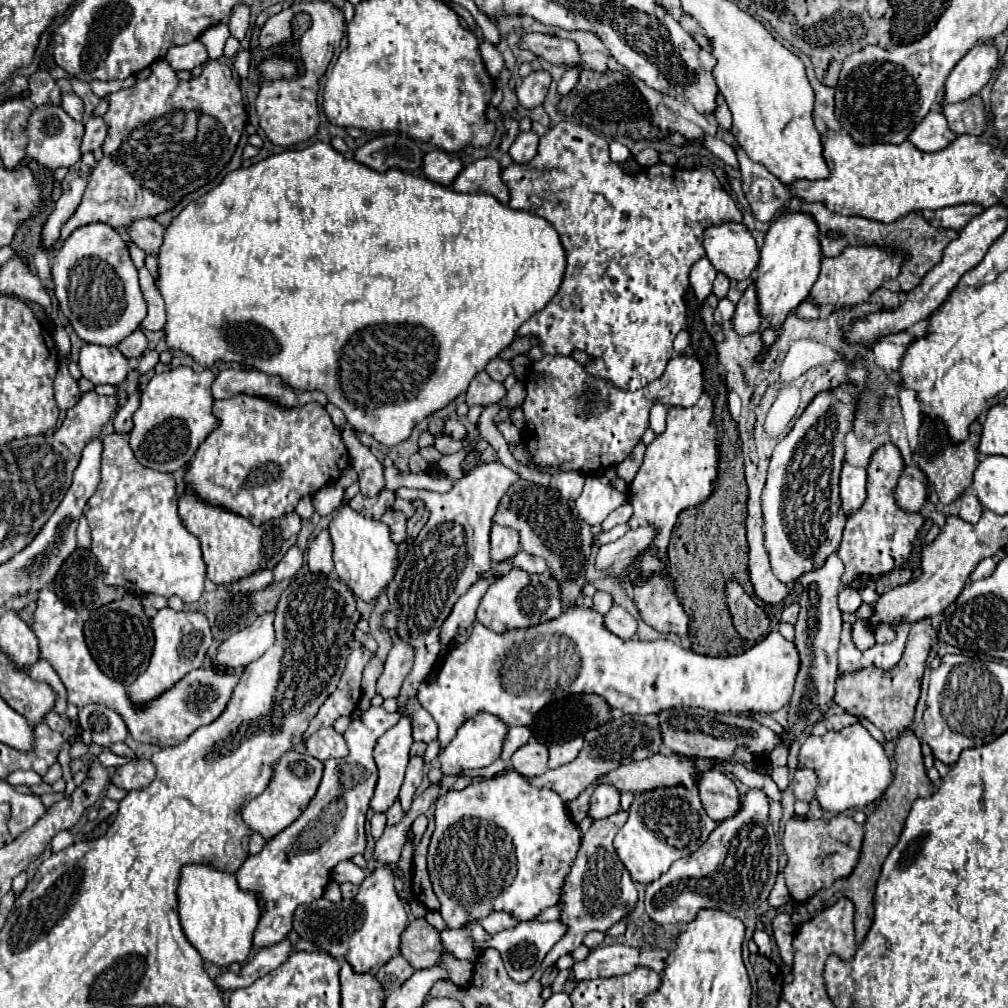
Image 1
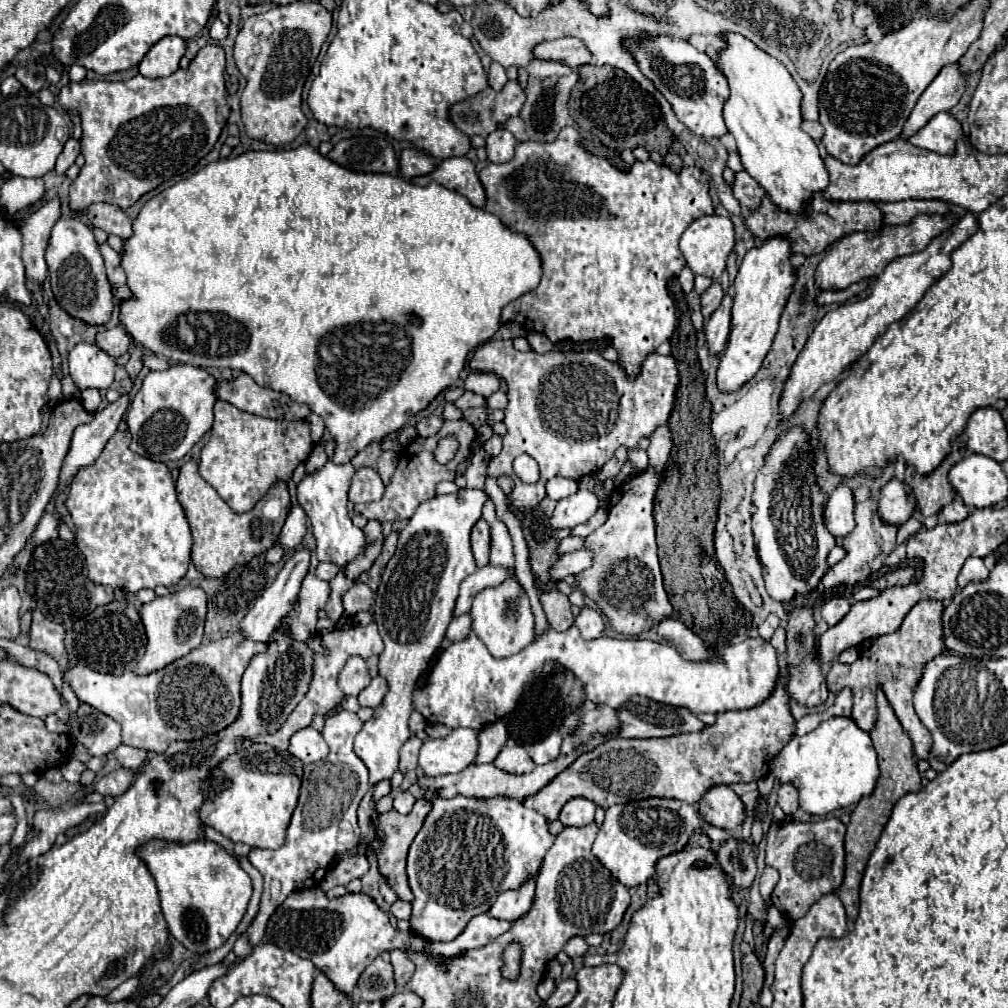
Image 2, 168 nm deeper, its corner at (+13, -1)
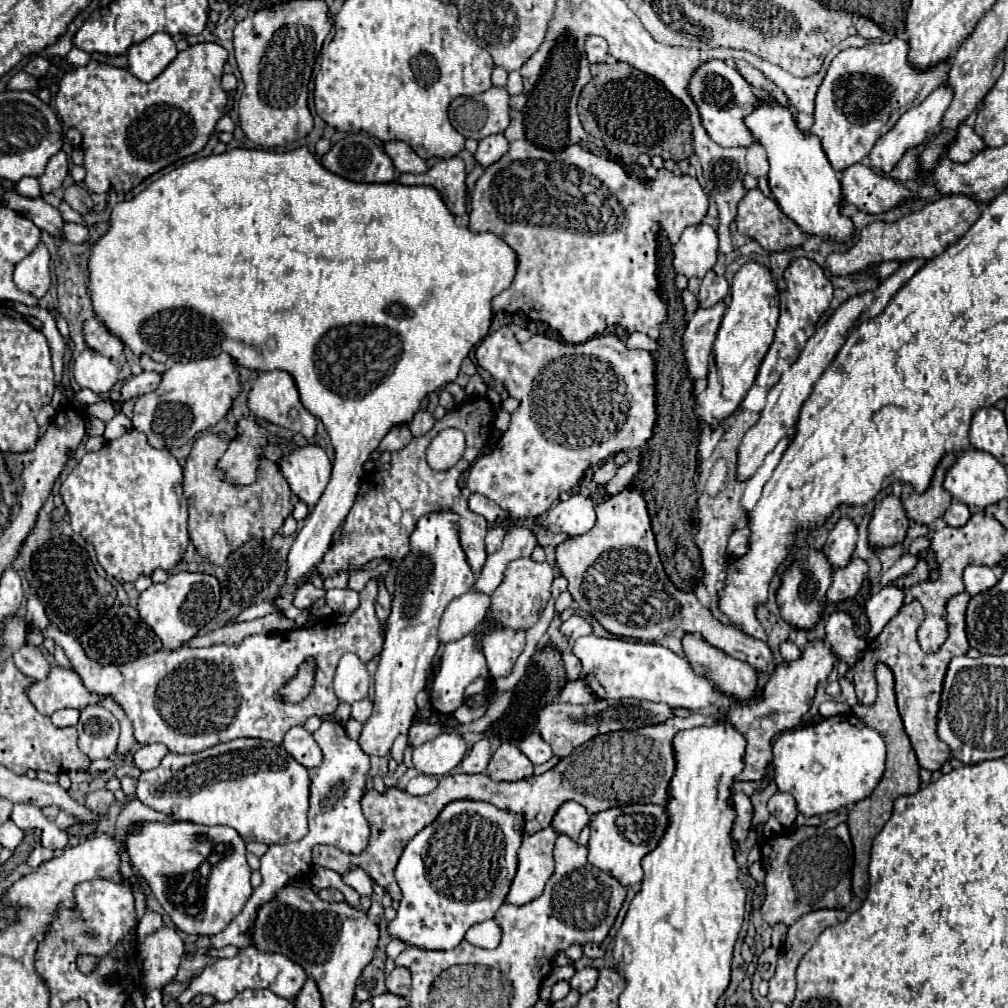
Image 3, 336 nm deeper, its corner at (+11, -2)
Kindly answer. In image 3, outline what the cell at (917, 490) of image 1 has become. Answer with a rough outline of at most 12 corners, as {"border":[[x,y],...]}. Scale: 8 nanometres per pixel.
{"border":[[885,496],[869,522],[869,544],[901,544],[909,518],[895,496]]}

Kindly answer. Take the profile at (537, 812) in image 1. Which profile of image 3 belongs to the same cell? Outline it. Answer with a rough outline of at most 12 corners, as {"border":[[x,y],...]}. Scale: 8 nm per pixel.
{"border":[[447,804],[395,866],[393,938],[453,950],[517,872],[521,818]]}

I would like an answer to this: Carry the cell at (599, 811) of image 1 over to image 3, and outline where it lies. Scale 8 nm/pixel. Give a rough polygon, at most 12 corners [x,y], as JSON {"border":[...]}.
{"border":[[563,802],[551,820],[557,834],[575,840],[589,814],[581,804]]}

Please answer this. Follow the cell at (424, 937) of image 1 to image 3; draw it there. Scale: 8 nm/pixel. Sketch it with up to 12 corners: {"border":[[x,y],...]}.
{"border":[[396,967],[387,978],[387,992],[409,996],[409,970]]}

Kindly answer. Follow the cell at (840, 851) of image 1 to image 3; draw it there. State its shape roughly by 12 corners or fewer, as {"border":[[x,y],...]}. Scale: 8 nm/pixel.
{"border":[[847,824],[801,826],[761,848],[761,918],[791,926],[847,908]]}

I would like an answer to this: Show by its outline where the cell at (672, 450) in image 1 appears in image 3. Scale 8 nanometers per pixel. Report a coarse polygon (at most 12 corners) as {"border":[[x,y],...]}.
{"border":[[639,490],[599,502],[555,566],[607,632],[701,632],[767,674],[767,642],[669,580]]}

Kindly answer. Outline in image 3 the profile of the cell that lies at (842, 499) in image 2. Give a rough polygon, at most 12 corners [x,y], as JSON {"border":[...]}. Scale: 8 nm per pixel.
{"border":[[841,518],[823,552],[833,568],[849,564],[857,526]]}

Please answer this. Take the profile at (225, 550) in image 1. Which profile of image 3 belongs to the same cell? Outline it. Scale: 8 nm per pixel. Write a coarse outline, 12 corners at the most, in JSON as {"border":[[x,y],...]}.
{"border":[[205,432],[183,468],[189,536],[223,564],[273,538],[299,500],[279,466],[227,482],[229,434]]}

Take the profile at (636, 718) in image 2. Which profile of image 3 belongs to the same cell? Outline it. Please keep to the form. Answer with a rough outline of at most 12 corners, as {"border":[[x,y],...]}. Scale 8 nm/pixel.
{"border":[[649,700],[553,702],[535,732],[563,758],[593,736],[661,724]]}

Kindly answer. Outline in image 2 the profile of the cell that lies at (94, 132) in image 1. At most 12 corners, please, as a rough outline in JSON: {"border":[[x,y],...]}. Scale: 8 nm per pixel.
{"border":[[69,137],[55,171],[63,175],[81,153],[81,141]]}

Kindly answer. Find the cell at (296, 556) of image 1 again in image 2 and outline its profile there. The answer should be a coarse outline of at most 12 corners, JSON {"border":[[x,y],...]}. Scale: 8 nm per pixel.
{"border":[[293,507],[285,519],[277,543],[283,553],[301,545],[307,531],[305,511]]}

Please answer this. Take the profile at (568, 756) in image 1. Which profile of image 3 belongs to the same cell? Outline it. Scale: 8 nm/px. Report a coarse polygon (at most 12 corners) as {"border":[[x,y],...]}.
{"border":[[537,734],[519,742],[519,750],[533,762],[547,762],[553,752]]}

